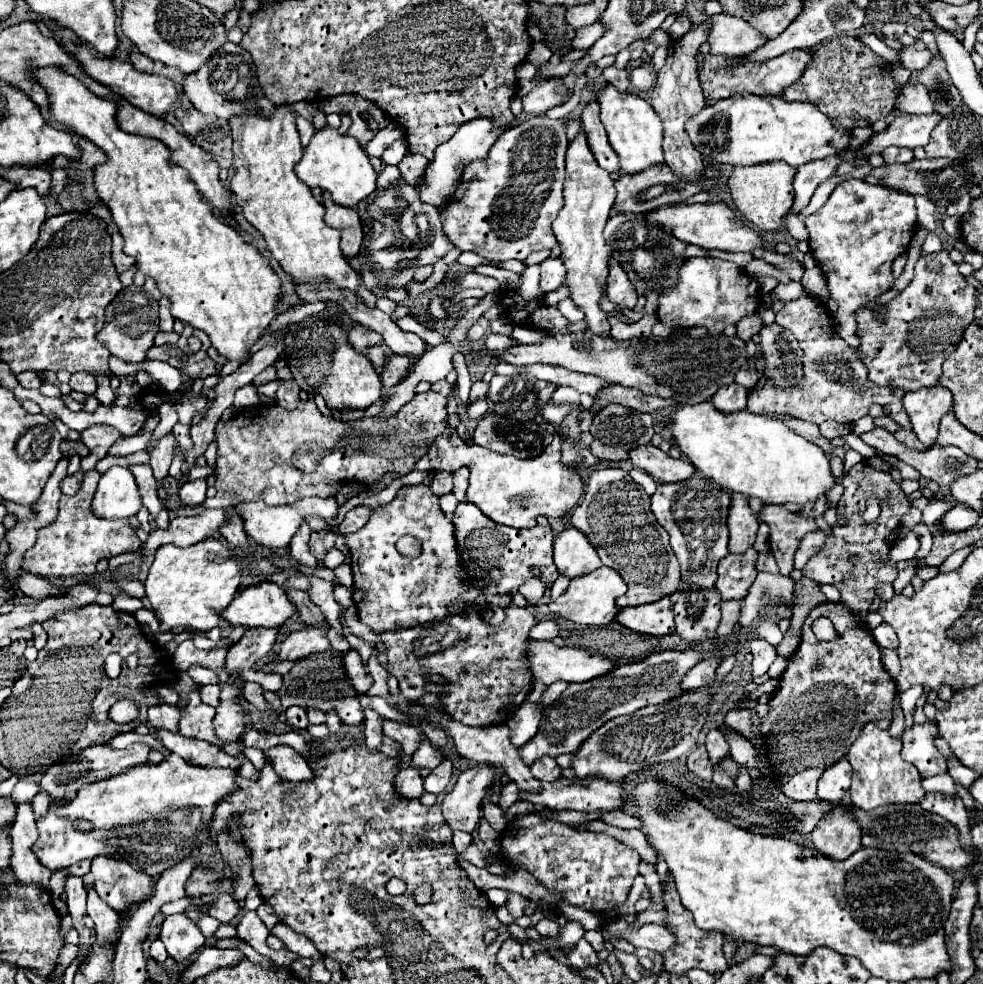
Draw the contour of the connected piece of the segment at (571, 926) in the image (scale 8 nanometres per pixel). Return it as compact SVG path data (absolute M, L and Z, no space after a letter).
M567 923L561 931L559 931L559 941L561 941L561 947L565 949L567 945L573 945L577 943L581 937L583 937L585 929L581 923Z

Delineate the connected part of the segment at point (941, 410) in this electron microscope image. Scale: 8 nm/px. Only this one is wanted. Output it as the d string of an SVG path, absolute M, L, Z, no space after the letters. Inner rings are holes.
M941 385L903 395L903 407L911 419L913 431L925 447L931 447L935 443L939 421L951 411L951 405L951 393Z

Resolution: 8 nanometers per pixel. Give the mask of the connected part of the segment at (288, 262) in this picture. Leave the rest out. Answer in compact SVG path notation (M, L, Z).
M277 107L271 119L265 117L233 117L235 175L229 189L235 201L241 201L245 219L265 237L269 251L279 261L295 285L327 285L357 293L361 273L355 271L339 249L339 231L325 225L325 207L313 197L311 189L297 177L295 167L301 161L303 147L295 127L293 111Z

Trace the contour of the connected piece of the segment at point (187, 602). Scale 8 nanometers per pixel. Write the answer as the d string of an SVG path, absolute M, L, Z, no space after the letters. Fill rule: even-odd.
M209 537L187 549L175 545L159 547L145 579L145 597L153 607L161 633L177 627L193 627L199 633L209 633L219 625L221 609L233 601L241 585L241 575L231 547L221 539Z

